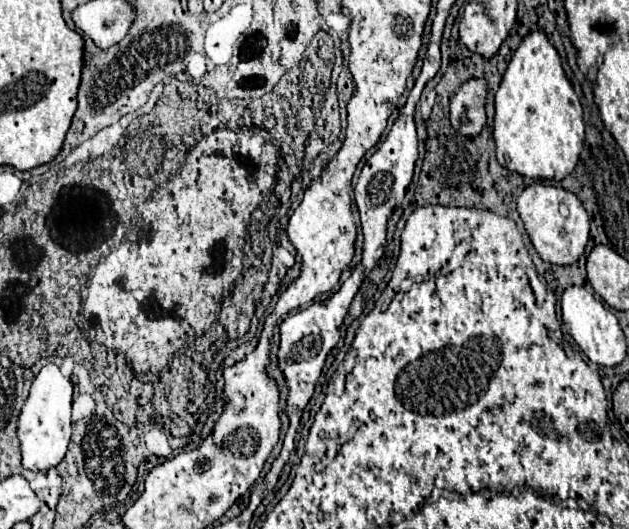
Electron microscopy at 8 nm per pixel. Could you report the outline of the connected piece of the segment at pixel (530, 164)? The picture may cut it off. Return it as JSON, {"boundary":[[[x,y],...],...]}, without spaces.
{"boundary":[[[541,32],[521,42],[503,74],[495,94],[493,138],[499,164],[531,180],[563,180],[579,160],[585,138],[583,110],[563,74],[557,50]]]}

